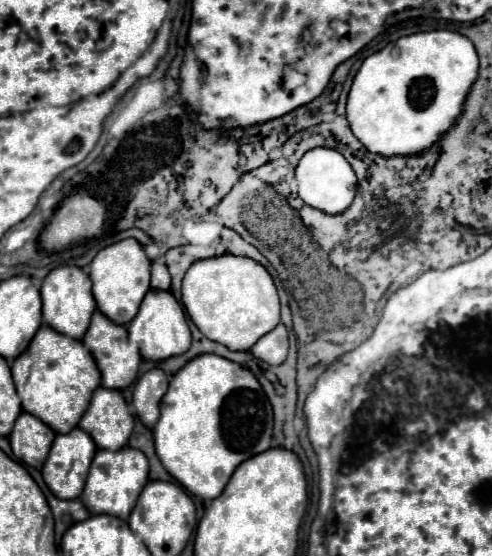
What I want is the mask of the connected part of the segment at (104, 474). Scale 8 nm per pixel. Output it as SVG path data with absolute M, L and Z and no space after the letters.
M125 447L119 451L99 449L89 469L89 477L87 477L81 501L85 501L85 507L89 509L91 515L113 513L113 517L121 517L125 521L133 511L133 505L137 503L141 489L149 481L147 475L149 475L149 463L139 449L133 449L133 447Z

